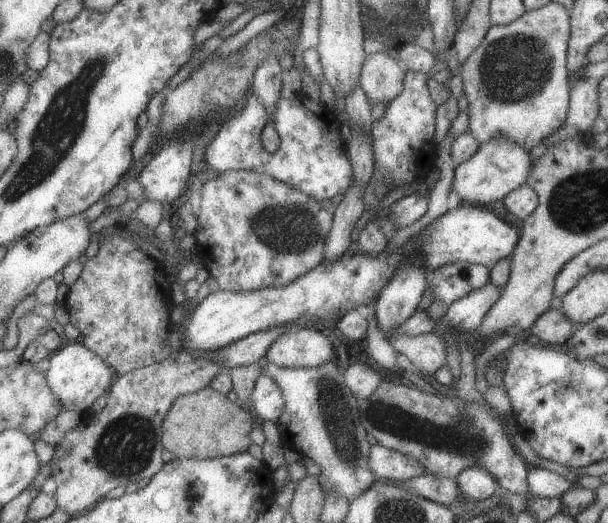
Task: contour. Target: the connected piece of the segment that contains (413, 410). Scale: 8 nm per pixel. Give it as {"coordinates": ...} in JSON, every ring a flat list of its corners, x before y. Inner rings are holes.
{"coordinates":[[382,381,378,388,368,397,359,401,360,420,367,430,372,434,380,445,389,449,397,450,405,455,413,456,420,461,428,473,457,477,463,470,471,466,484,467,500,483,501,490,528,497,530,487,527,474,531,467,521,456,515,445,507,438,507,428,500,424,499,419,494,419,488,411,489,406,480,407,476,403,468,403,460,399,446,397,446,391,441,388,440,393,426,393,425,391,409,388,407,385,396,385,392,381]]}

